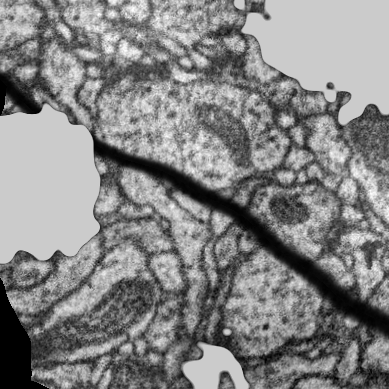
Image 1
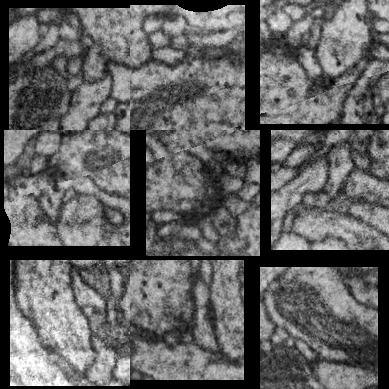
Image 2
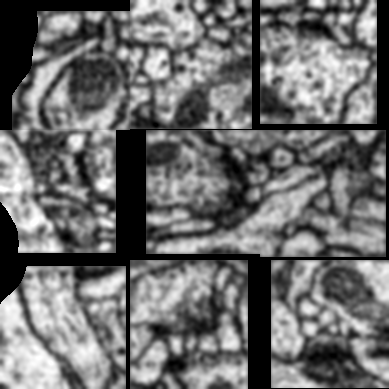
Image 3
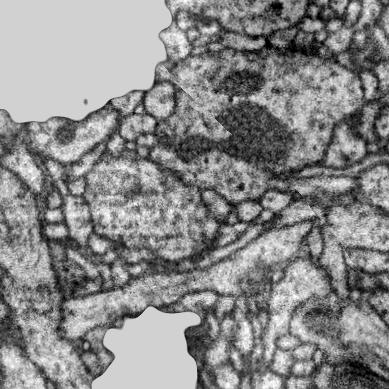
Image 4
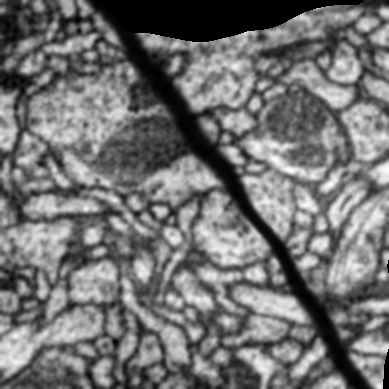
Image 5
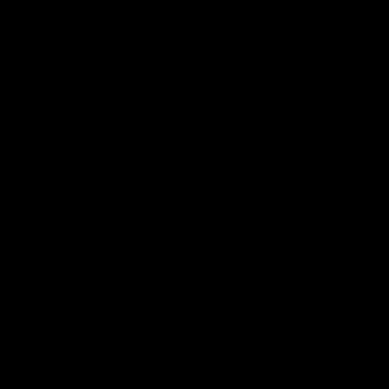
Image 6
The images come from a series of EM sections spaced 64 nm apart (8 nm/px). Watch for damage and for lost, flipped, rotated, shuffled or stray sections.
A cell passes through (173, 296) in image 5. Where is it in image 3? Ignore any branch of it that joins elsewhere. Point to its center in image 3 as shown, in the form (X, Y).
(223, 276)

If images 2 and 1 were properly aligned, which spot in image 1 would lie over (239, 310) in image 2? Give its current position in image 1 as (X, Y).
(176, 333)

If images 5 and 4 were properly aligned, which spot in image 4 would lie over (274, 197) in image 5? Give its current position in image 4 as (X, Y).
(101, 172)

